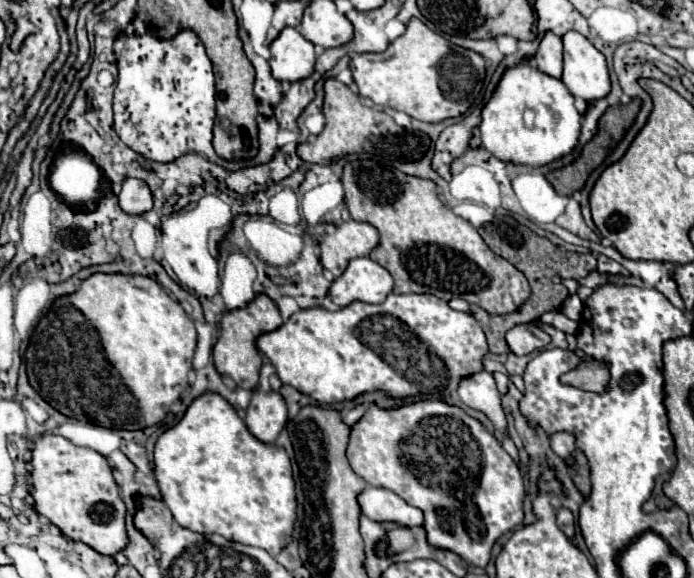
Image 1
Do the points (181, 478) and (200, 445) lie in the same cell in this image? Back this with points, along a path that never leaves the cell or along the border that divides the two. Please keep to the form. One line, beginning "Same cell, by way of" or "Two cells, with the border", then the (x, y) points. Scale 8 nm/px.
Same cell, by way of (187, 457)

